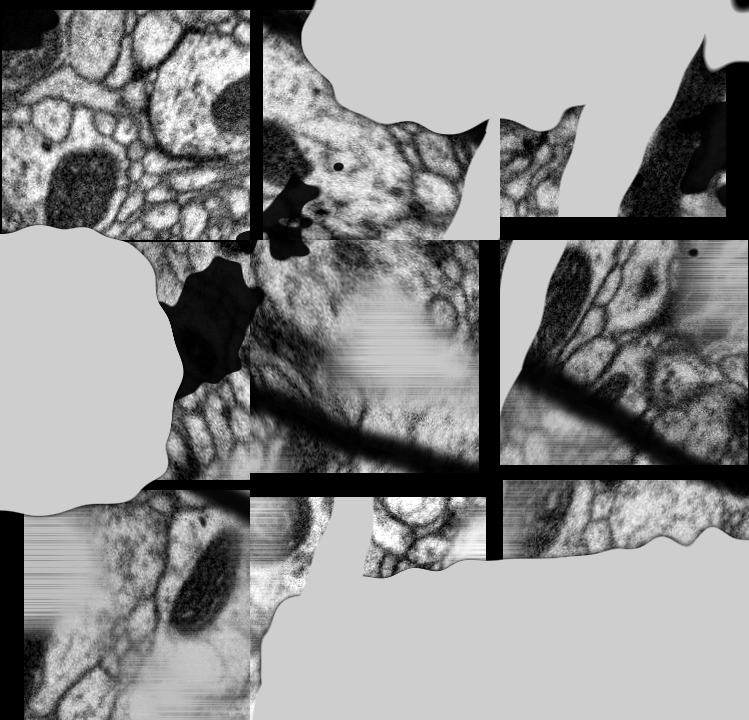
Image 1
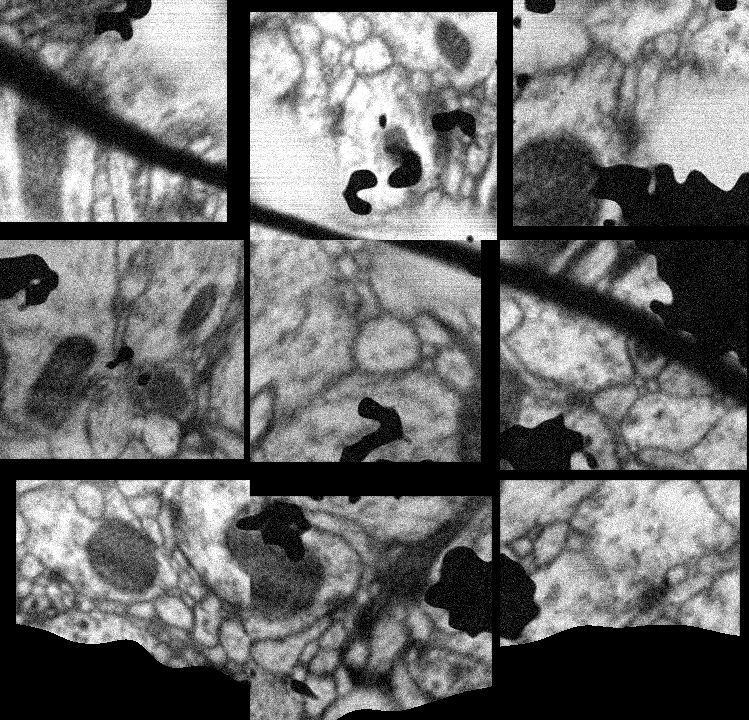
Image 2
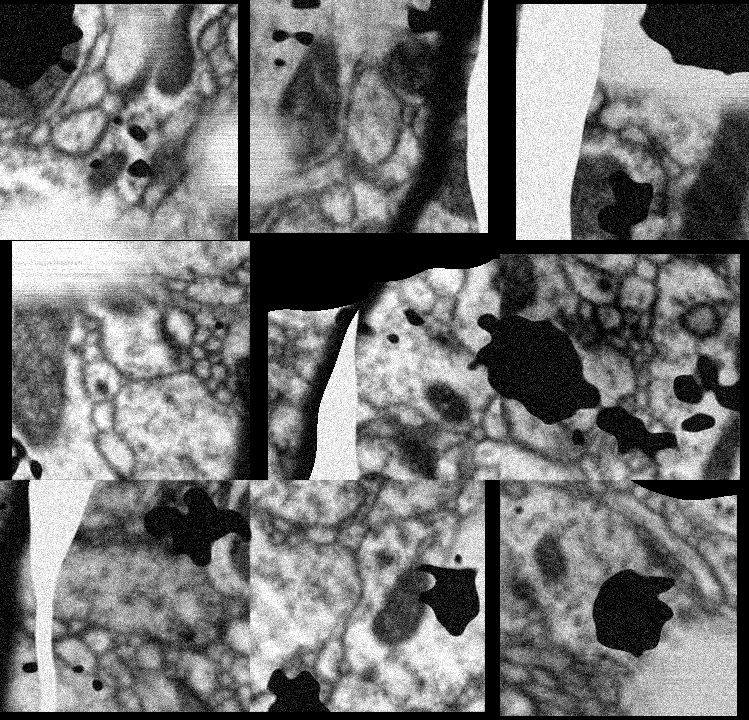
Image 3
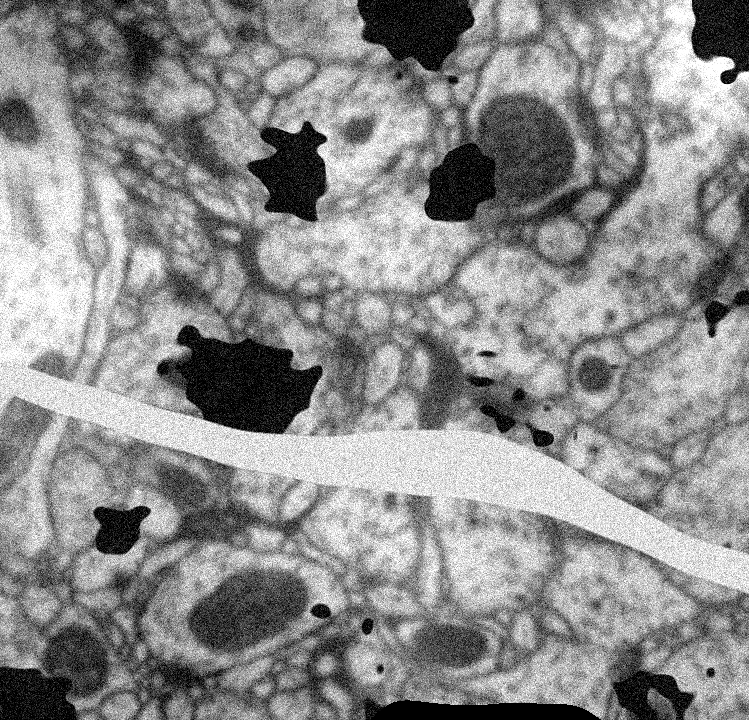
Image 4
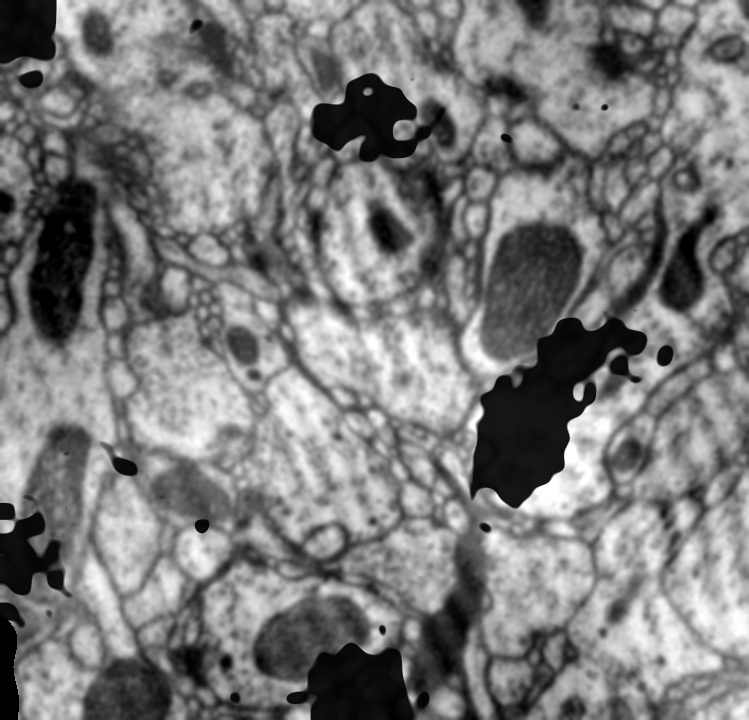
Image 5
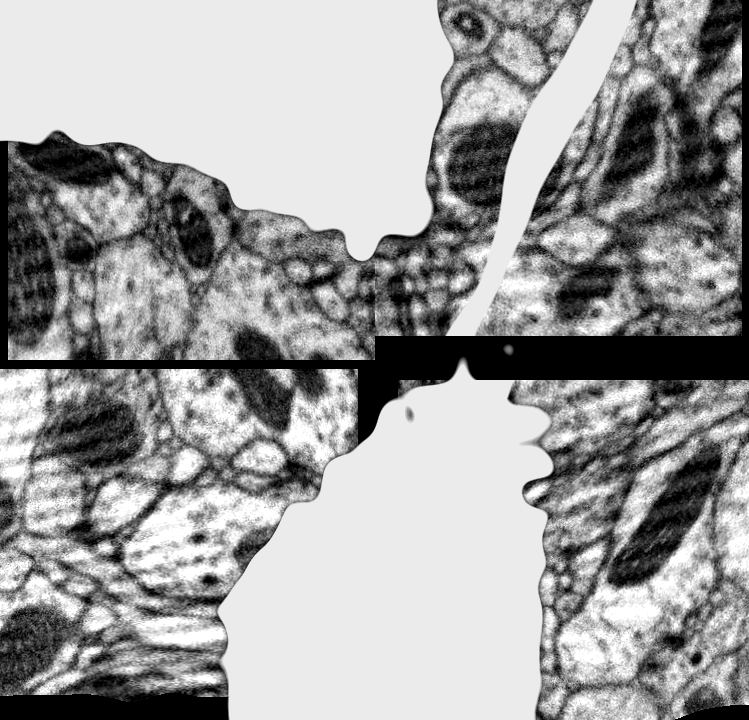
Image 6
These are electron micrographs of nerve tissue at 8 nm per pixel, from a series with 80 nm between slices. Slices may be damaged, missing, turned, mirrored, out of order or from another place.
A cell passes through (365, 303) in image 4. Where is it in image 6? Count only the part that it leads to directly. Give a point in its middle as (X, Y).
(383, 315)

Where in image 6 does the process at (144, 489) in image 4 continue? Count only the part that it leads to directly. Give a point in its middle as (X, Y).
(120, 502)

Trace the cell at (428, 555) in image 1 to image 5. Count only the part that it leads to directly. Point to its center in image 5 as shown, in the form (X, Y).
(677, 20)

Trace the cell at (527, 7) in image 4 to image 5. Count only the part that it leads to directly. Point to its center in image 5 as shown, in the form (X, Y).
(533, 143)

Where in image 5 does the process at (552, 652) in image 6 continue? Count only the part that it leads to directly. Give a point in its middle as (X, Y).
(509, 680)

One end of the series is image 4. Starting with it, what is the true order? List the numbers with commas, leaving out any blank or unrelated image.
4, 2, 5, 3, 1, 6

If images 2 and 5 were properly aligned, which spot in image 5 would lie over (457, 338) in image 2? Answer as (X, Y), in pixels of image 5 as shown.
(456, 482)

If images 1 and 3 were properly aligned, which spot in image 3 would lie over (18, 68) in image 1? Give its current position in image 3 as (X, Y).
(301, 160)

